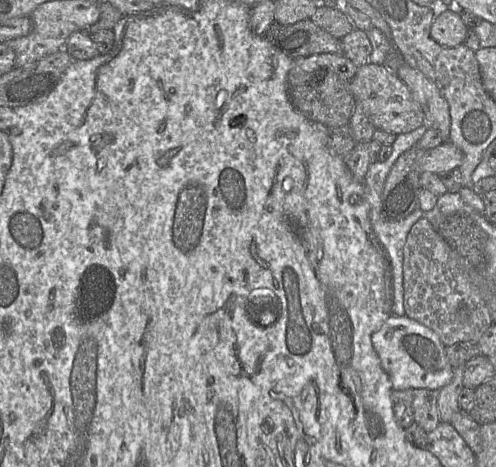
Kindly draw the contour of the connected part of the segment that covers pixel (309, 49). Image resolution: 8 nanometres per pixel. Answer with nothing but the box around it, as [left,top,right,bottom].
[263,19,344,59]

